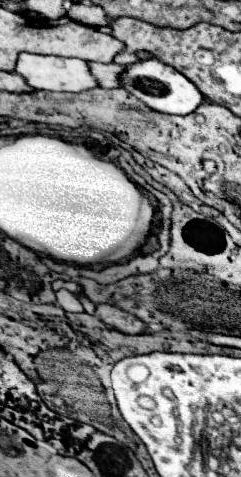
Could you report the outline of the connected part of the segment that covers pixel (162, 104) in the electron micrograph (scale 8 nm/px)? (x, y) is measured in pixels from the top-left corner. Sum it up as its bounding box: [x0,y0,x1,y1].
[120,59,204,115]

